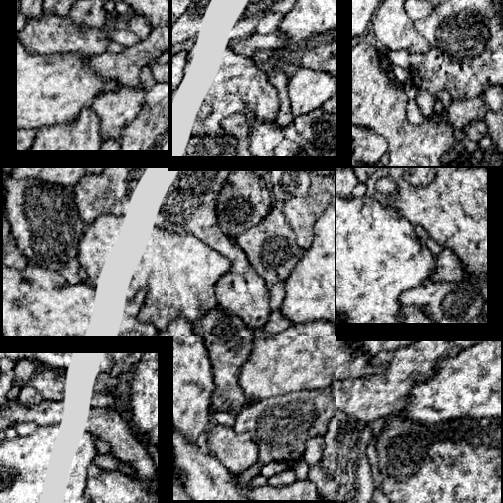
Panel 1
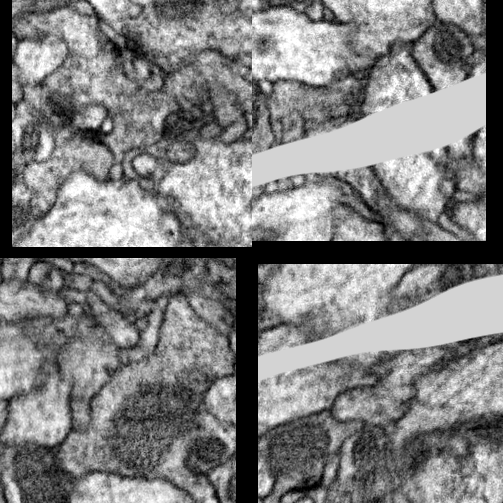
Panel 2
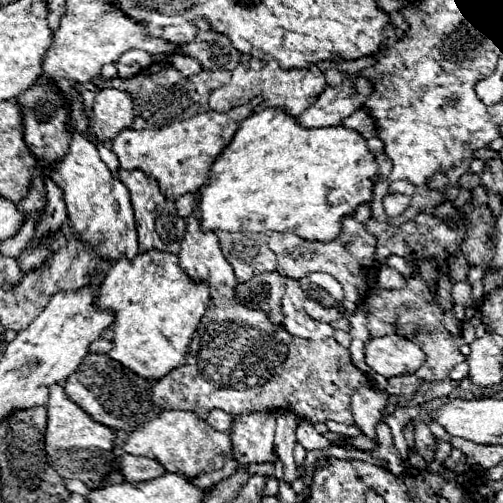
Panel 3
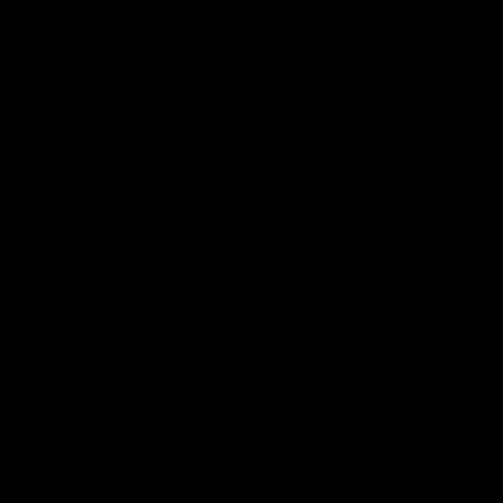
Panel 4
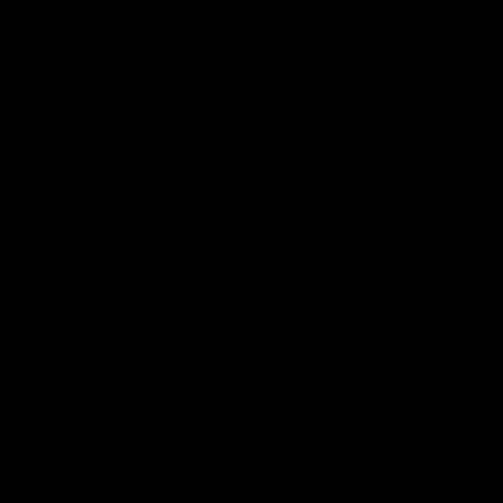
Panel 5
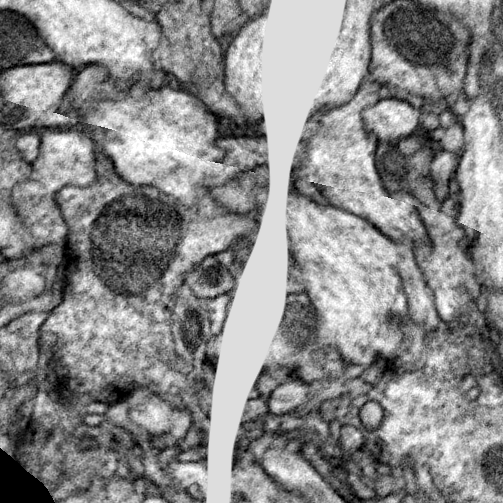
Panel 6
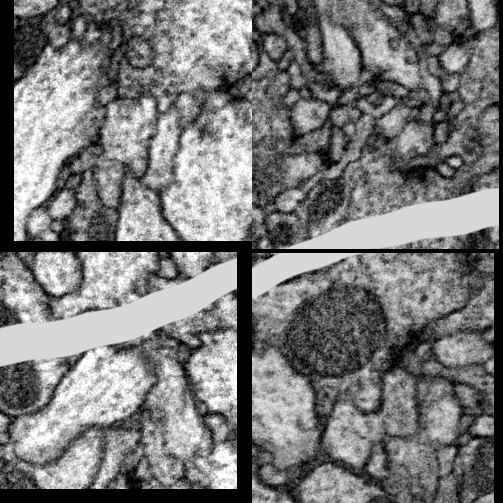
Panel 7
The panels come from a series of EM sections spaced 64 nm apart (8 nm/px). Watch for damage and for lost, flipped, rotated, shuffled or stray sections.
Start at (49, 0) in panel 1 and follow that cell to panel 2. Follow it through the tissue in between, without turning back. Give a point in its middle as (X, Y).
(15, 264)

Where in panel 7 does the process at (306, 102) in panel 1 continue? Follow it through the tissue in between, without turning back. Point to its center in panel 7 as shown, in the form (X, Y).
(415, 139)

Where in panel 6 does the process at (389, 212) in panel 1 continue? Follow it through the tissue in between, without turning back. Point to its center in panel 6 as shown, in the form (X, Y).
(353, 283)

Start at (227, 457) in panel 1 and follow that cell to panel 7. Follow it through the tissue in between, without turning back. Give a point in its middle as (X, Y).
(57, 269)

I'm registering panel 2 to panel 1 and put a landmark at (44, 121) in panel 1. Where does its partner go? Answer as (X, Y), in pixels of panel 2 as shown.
(12, 393)

